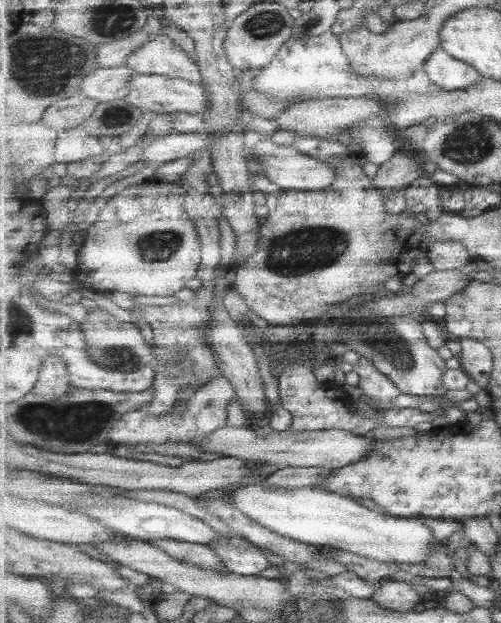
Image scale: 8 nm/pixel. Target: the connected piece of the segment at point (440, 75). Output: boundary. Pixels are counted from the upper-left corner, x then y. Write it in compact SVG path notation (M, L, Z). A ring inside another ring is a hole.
M442 48L432 53L424 70L436 85L452 91L469 88L482 76L472 65L459 61Z

